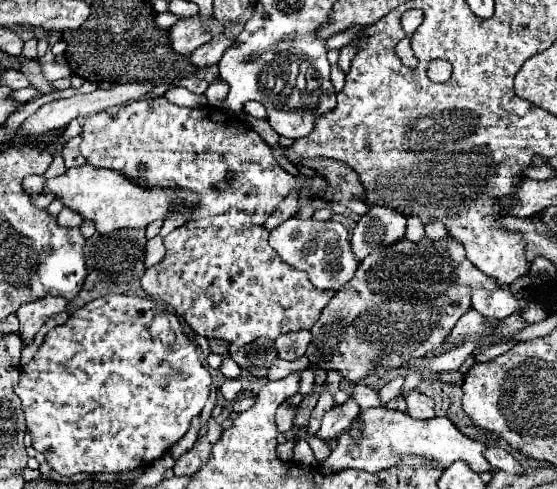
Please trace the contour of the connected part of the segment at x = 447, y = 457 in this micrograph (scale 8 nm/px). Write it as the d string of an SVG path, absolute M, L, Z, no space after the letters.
M368 408L358 418L362 422L362 434L358 440L350 436L350 426L336 436L336 446L332 448L330 456L322 462L322 472L338 472L346 468L366 470L366 472L378 472L384 468L390 468L390 464L396 464L394 460L400 460L400 456L412 454L412 456L426 456L436 460L442 468L448 468L456 460L466 460L470 468L476 472L494 470L486 458L482 456L484 444L478 440L472 440L464 436L448 418L430 418L430 420L418 420L408 416L406 412L396 412L388 408Z

